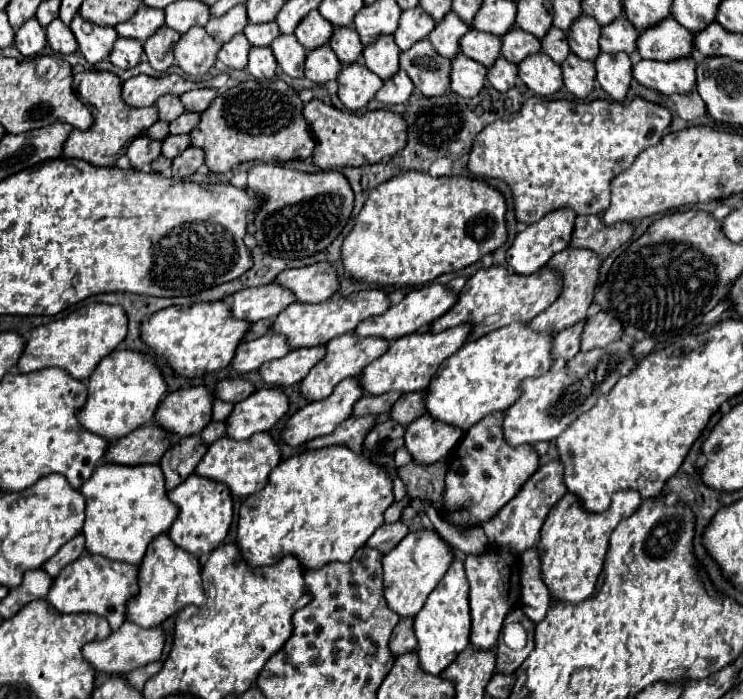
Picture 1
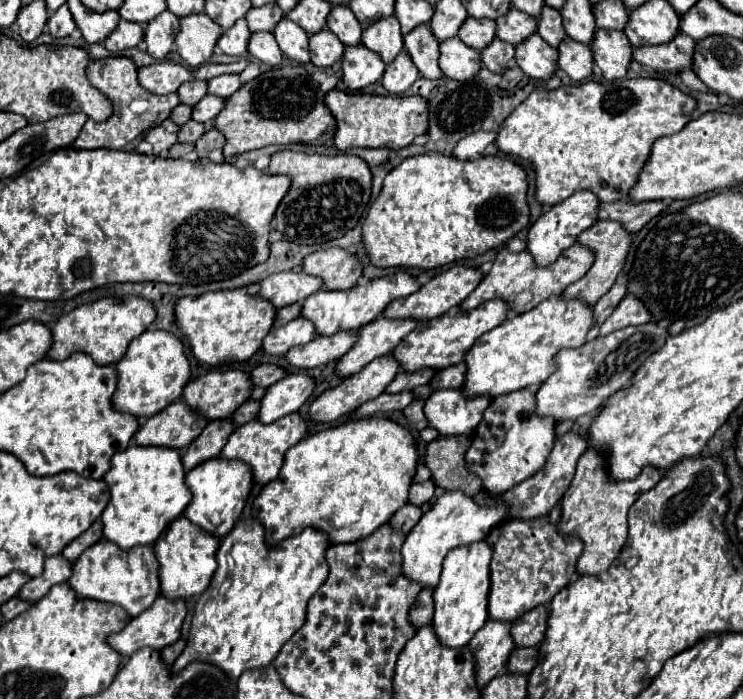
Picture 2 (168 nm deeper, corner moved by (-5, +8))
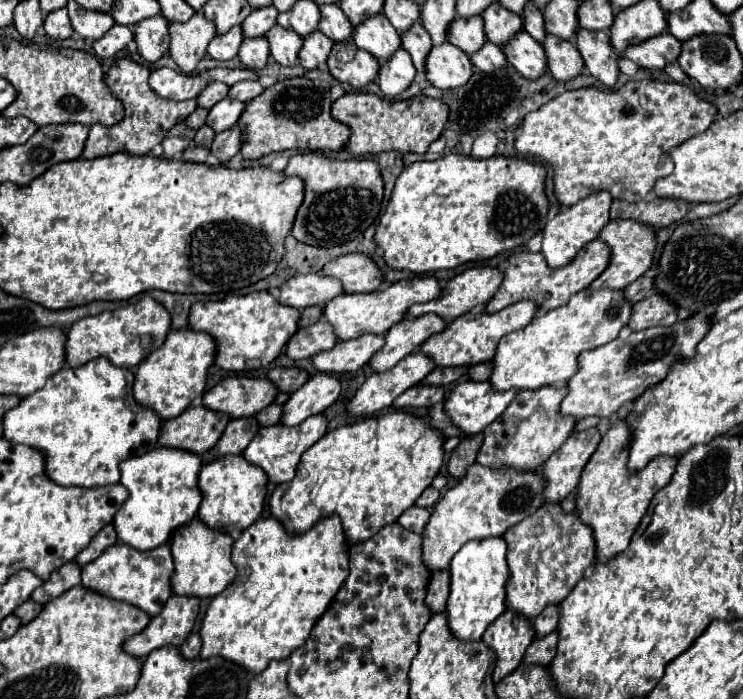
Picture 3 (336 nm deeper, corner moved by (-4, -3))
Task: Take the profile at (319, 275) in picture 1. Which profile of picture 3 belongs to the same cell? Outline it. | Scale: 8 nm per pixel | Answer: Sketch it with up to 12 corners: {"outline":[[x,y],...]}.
{"outline":[[366,253],[336,257],[322,273],[346,293],[372,293],[384,273]]}

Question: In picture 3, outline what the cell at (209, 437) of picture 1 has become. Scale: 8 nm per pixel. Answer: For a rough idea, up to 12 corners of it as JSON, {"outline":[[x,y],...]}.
{"outline":[[268,405],[256,415],[260,425],[274,425],[282,419],[282,405]]}

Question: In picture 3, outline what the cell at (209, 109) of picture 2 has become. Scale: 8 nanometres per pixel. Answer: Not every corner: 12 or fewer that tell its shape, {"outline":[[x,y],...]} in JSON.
{"outline":[[226,97],[210,109],[206,125],[216,133],[238,123],[246,103]]}

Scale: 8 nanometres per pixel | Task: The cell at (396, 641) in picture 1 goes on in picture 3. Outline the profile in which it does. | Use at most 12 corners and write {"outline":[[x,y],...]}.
{"outline":[[450,571],[432,575],[426,605],[432,613],[446,607]]}

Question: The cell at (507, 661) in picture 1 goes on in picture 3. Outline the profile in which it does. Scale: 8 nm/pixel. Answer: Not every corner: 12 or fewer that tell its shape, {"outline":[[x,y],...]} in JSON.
{"outline":[[558,605],[546,607],[536,619],[536,637],[558,625]]}

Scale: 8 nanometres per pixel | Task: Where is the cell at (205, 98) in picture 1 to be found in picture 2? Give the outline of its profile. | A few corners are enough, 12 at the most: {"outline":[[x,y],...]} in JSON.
{"outline":[[237,74],[211,78],[207,94],[229,98],[239,90]]}

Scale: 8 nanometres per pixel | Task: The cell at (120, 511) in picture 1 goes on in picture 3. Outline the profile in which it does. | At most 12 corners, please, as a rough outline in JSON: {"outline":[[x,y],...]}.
{"outline":[[156,447],[126,459],[114,517],[138,551],[198,513],[202,457]]}

